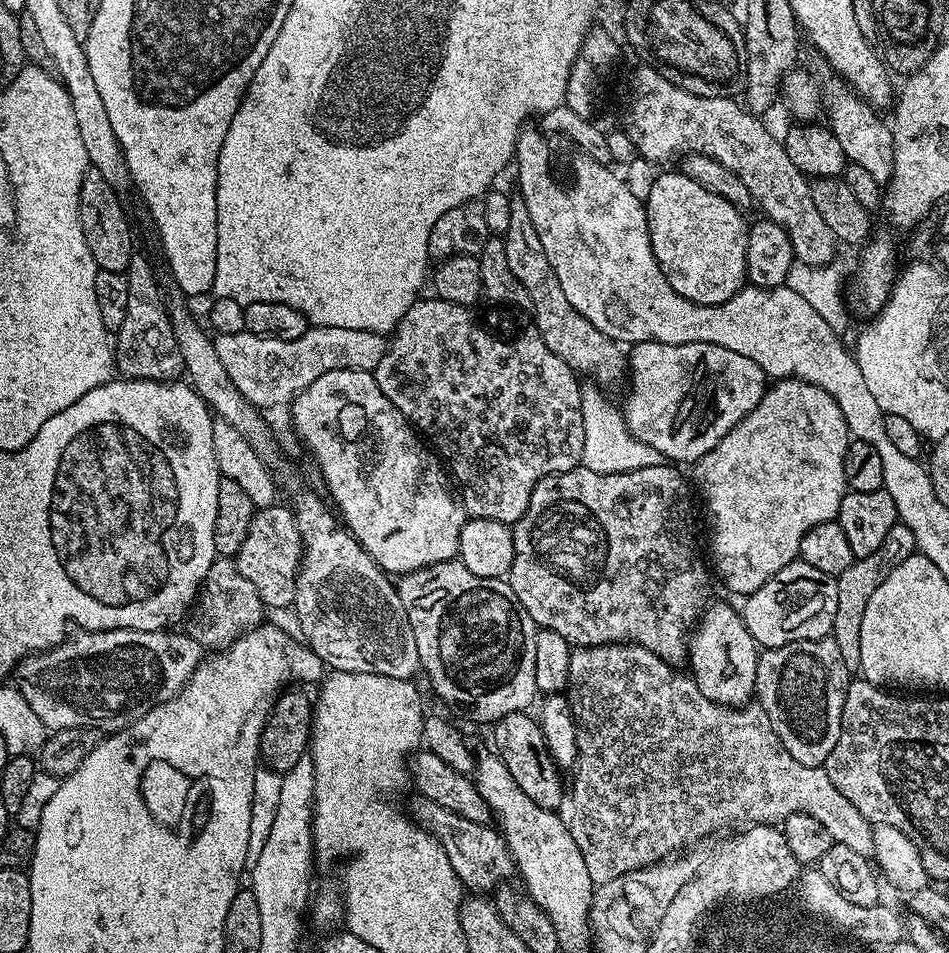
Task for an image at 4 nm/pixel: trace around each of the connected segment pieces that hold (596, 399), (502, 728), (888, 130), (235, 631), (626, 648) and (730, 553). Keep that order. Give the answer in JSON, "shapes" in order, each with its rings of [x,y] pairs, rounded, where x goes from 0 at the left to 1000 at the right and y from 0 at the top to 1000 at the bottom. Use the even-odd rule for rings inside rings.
{"shapes":[[[[616,400],[610,408],[613,418],[614,490],[631,496],[658,496],[699,486],[699,478],[693,476],[693,472],[666,458],[666,453],[659,447],[654,429],[645,428],[634,412],[638,410],[627,400]]],[[[556,747],[533,749],[533,753],[517,761],[516,768],[519,779],[523,780],[522,792],[526,793],[533,808],[537,808],[542,821],[550,825],[550,833],[555,833],[561,841],[567,842],[567,846],[589,849],[589,844],[596,839],[596,818],[595,815],[594,818],[590,815],[592,807],[580,791],[568,754]]],[[[876,82],[866,88],[866,113],[872,118],[871,133],[877,135],[879,145],[889,158],[889,167],[895,172],[903,172],[914,178],[921,191],[935,194],[942,178],[942,153],[940,152],[940,132],[932,126],[926,116],[910,106],[905,99],[898,95],[888,84]]],[[[230,586],[221,594],[207,629],[196,646],[197,666],[204,669],[215,682],[235,682],[257,663],[270,658],[279,650],[280,636],[274,631],[272,619],[255,607],[244,586]]],[[[631,676],[621,680],[607,680],[601,690],[601,711],[596,729],[603,741],[603,756],[607,759],[607,801],[601,814],[601,844],[603,839],[603,857],[597,857],[596,864],[605,884],[609,884],[609,892],[613,892],[613,901],[617,903],[617,913],[622,913],[622,921],[625,929],[631,930],[651,921],[661,915],[667,915],[673,911],[680,911],[694,902],[703,902],[717,889],[729,886],[732,881],[742,881],[749,873],[771,865],[774,860],[788,859],[789,866],[811,865],[821,866],[832,854],[854,854],[861,863],[870,867],[870,875],[875,875],[877,885],[896,888],[896,892],[904,892],[904,896],[915,898],[920,893],[919,874],[920,866],[900,850],[896,839],[887,834],[887,829],[875,821],[867,805],[855,806],[845,804],[824,783],[820,770],[816,770],[816,762],[811,762],[811,753],[807,753],[807,745],[799,737],[789,737],[783,743],[766,743],[757,737],[748,737],[740,724],[736,724],[732,714],[728,708],[717,706],[715,700],[693,690],[685,682],[681,682],[671,676]]],[[[831,397],[806,406],[799,426],[795,426],[752,472],[732,484],[733,504],[738,507],[736,520],[742,524],[742,533],[746,536],[749,591],[753,603],[754,600],[759,603],[760,611],[769,620],[787,627],[795,619],[807,615],[820,598],[832,594],[842,584],[849,556],[862,552],[862,548],[875,548],[884,542],[885,524],[891,515],[889,482],[895,465],[891,439],[883,422],[879,422],[870,409],[854,401]]]]}

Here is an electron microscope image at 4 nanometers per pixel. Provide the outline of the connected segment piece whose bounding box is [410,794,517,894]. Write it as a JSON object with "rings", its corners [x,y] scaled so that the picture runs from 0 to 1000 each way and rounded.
{"rings":[[[438,833],[435,836],[434,849],[432,849],[434,859],[455,874],[466,888],[466,892],[470,892],[470,900],[474,900],[474,909],[478,909],[478,917],[494,937],[517,937],[521,932],[518,923],[527,925],[532,921],[540,921],[535,919],[545,918],[544,907],[540,903],[540,894],[522,868],[495,863],[495,858],[477,854],[475,850],[469,850],[467,846],[453,842],[453,837],[448,835]]]}

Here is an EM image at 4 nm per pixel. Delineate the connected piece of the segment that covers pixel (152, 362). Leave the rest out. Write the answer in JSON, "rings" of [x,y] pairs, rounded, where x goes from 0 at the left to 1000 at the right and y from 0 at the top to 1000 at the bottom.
{"rings":[[[140,267],[131,291],[133,305],[137,308],[133,316],[133,334],[129,334],[129,342],[120,348],[121,389],[136,399],[184,400],[193,391],[194,381],[188,359],[183,359],[183,346],[173,320],[169,290],[154,270]]]}

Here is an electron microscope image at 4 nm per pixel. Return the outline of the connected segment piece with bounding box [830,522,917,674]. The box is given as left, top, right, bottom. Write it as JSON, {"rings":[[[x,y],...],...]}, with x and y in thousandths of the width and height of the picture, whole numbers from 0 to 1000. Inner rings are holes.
{"rings":[[[944,549],[938,552],[934,559],[934,565],[929,565],[929,570],[925,572],[925,577],[921,581],[913,581],[913,586],[907,588],[899,587],[891,598],[881,605],[883,615],[883,640],[879,640],[879,657],[875,664],[877,672],[883,674],[883,682],[887,685],[887,695],[896,707],[906,704],[908,695],[908,648],[913,644],[913,636],[917,636],[917,627],[921,624],[921,619],[934,611],[938,598],[946,594],[955,586],[966,582],[963,559],[959,557],[959,552]]]}

